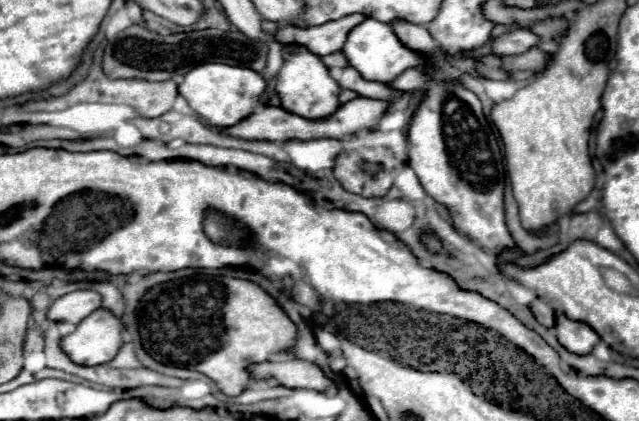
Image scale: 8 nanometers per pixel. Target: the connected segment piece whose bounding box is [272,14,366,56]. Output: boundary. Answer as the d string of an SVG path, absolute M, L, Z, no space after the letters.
M350 14L350 16L342 16L338 20L326 22L322 26L314 26L314 28L284 24L272 34L272 38L278 40L280 44L294 44L294 42L302 44L310 52L314 52L318 56L326 56L326 54L342 50L346 38L348 38L348 32L356 24L360 24L364 18L366 16L362 16L362 14Z

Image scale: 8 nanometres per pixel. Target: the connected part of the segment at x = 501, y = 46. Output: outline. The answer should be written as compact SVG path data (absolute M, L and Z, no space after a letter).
M512 30L508 34L492 38L490 48L492 48L492 54L504 58L504 56L512 56L512 54L522 54L522 52L530 50L536 42L538 42L538 36L532 34L530 30Z

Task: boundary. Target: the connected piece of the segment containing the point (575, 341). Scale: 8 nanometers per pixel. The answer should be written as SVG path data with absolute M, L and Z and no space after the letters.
M556 312L556 334L558 342L568 350L578 356L590 354L592 348L600 342L600 336L582 322L566 318L562 312Z

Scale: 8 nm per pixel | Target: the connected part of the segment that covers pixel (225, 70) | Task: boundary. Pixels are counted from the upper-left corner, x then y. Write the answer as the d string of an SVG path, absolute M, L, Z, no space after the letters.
M200 64L184 76L182 84L178 84L178 92L186 98L190 108L208 120L210 126L218 128L234 126L244 116L248 116L256 104L256 98L262 96L264 90L266 80L258 72L230 64Z

